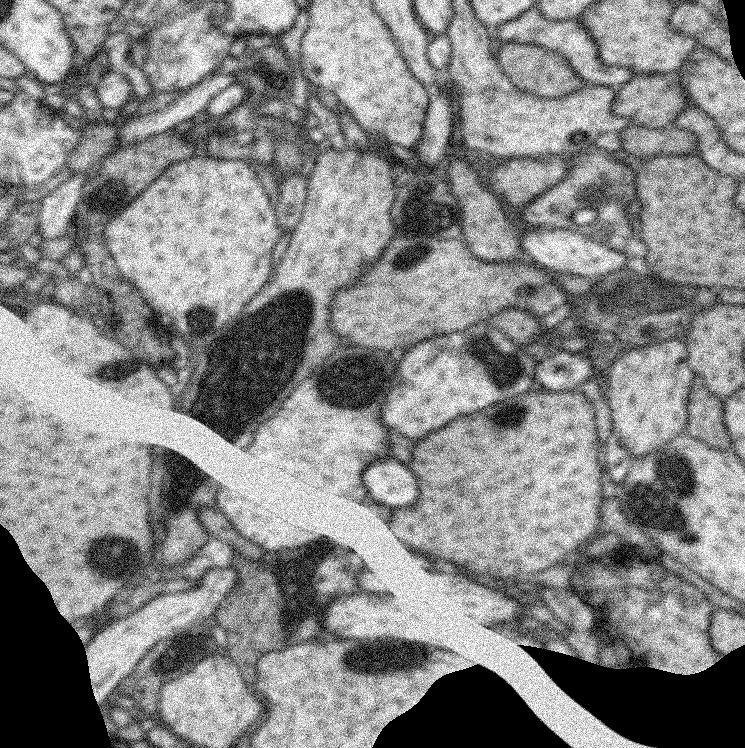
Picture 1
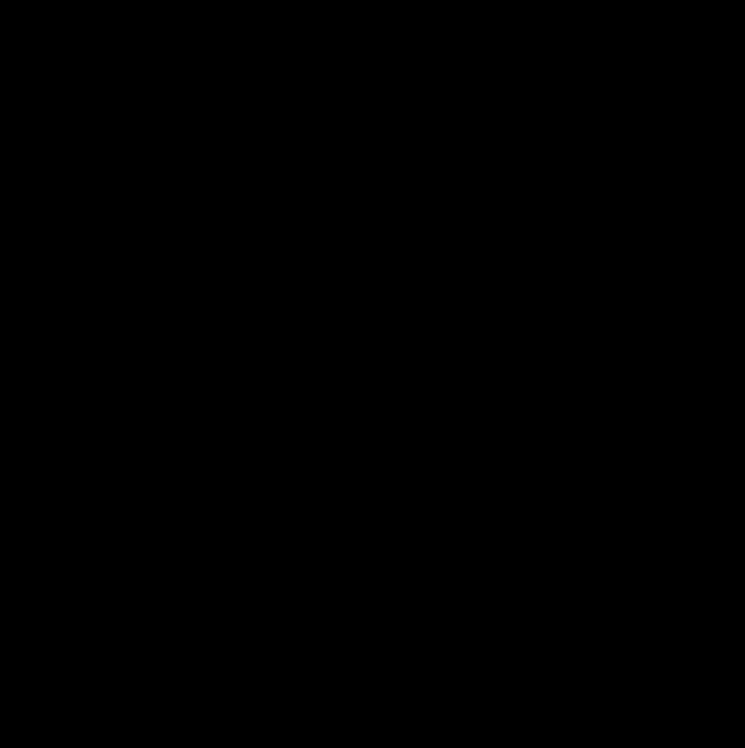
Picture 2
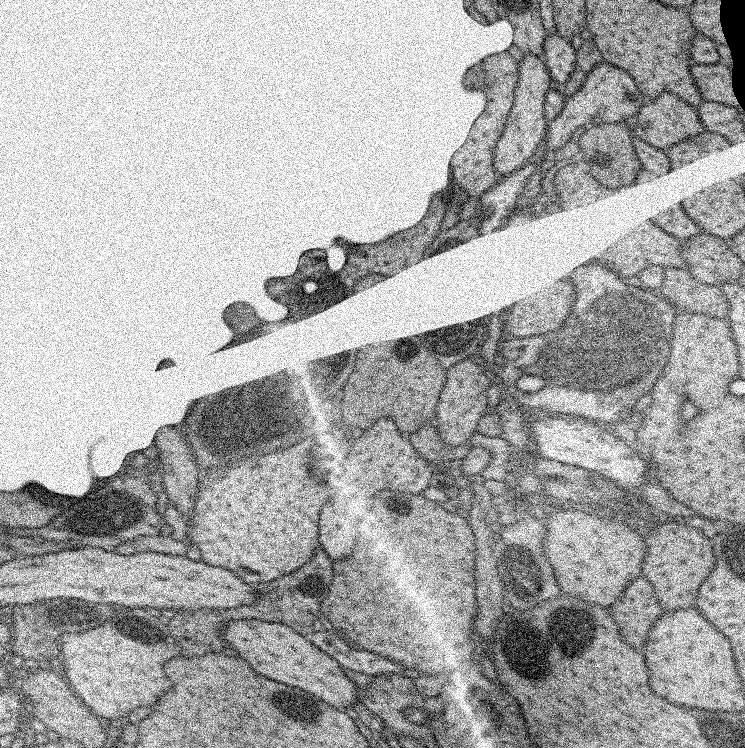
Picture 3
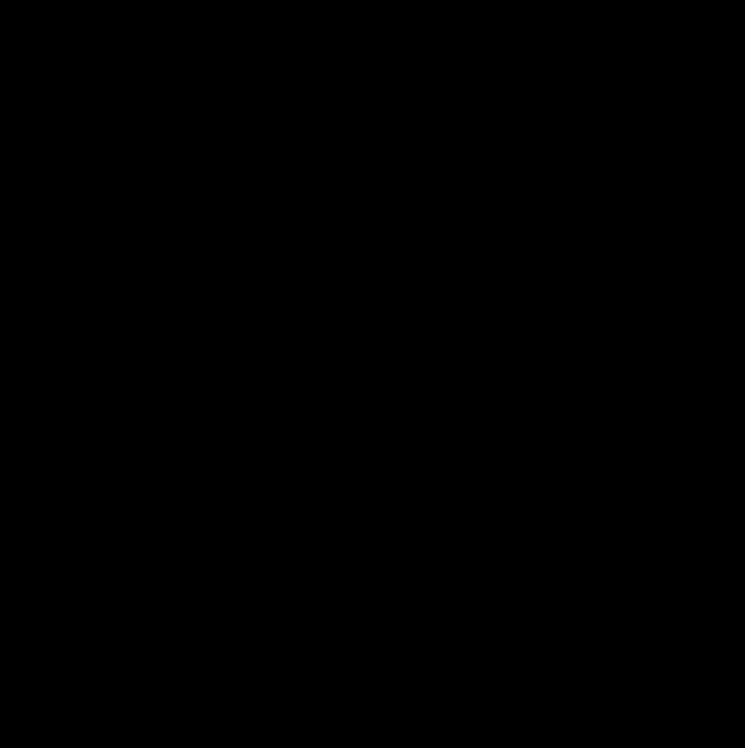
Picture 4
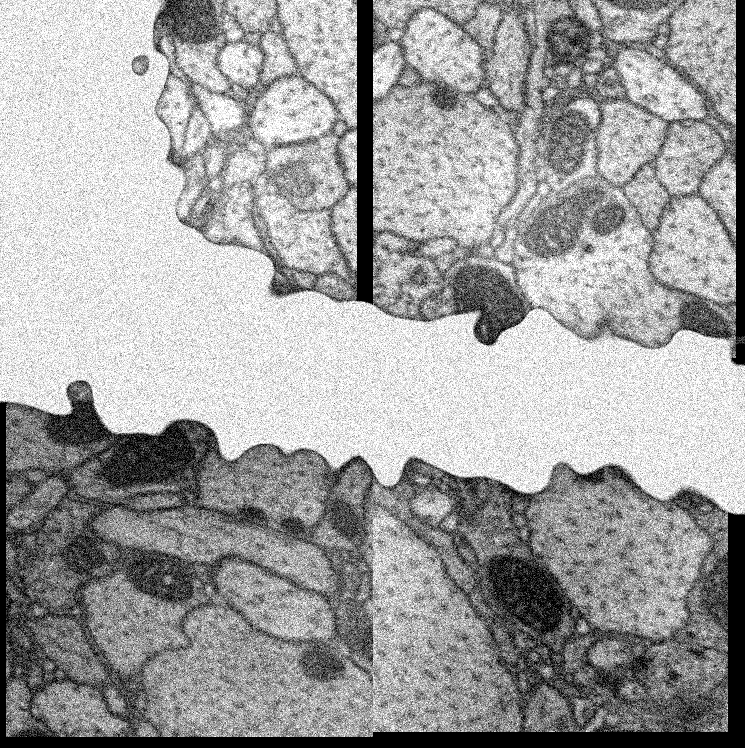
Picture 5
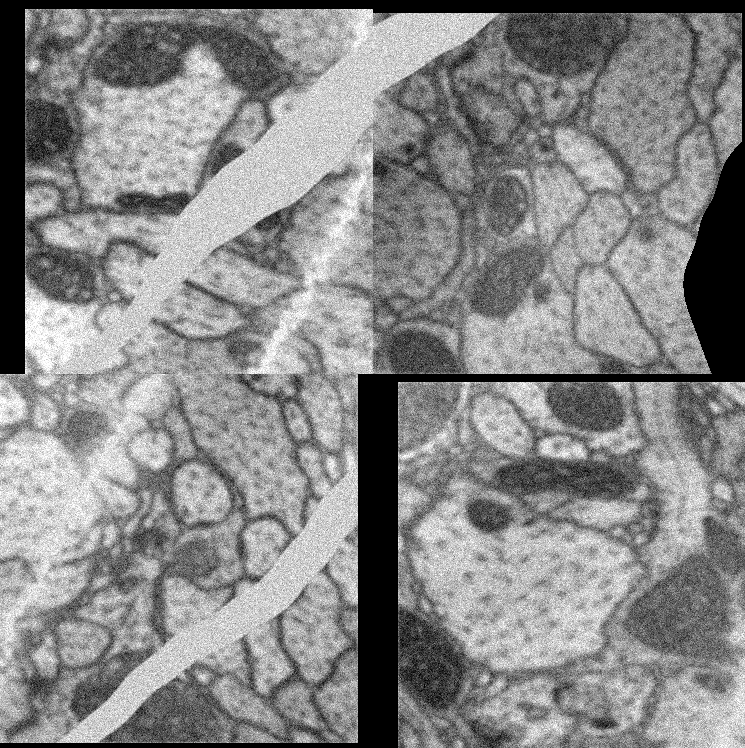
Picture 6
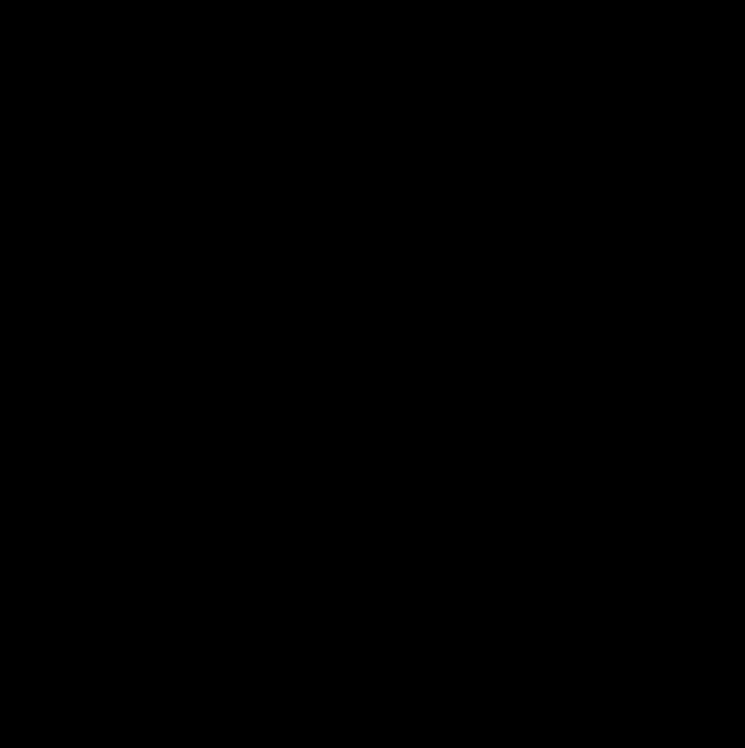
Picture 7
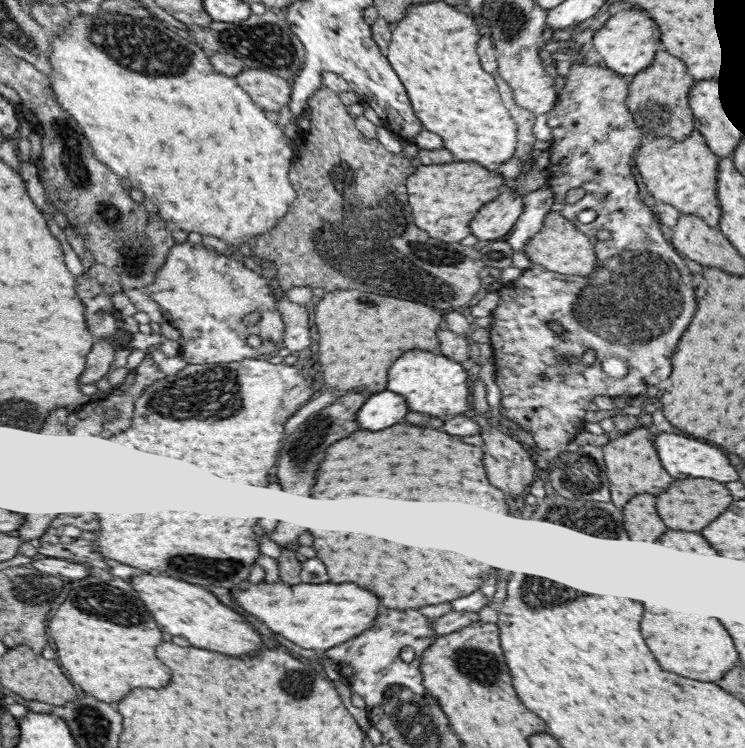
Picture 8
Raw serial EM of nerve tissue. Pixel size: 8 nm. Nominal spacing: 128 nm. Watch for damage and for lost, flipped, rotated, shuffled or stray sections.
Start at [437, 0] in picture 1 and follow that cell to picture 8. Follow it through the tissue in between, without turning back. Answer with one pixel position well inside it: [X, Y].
[578, 6]

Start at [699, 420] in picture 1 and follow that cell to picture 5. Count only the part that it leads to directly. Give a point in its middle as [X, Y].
[648, 198]

